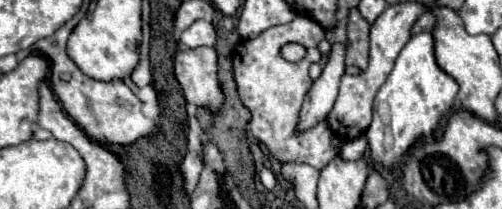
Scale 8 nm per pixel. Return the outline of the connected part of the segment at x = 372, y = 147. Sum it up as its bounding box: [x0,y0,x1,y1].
[365,32,459,170]

